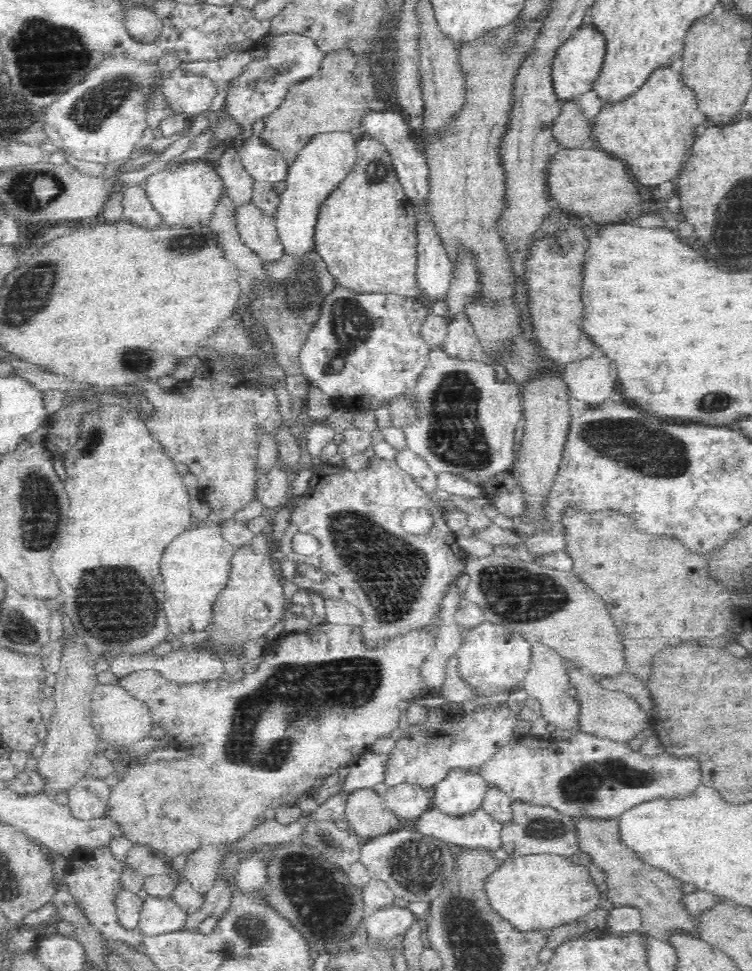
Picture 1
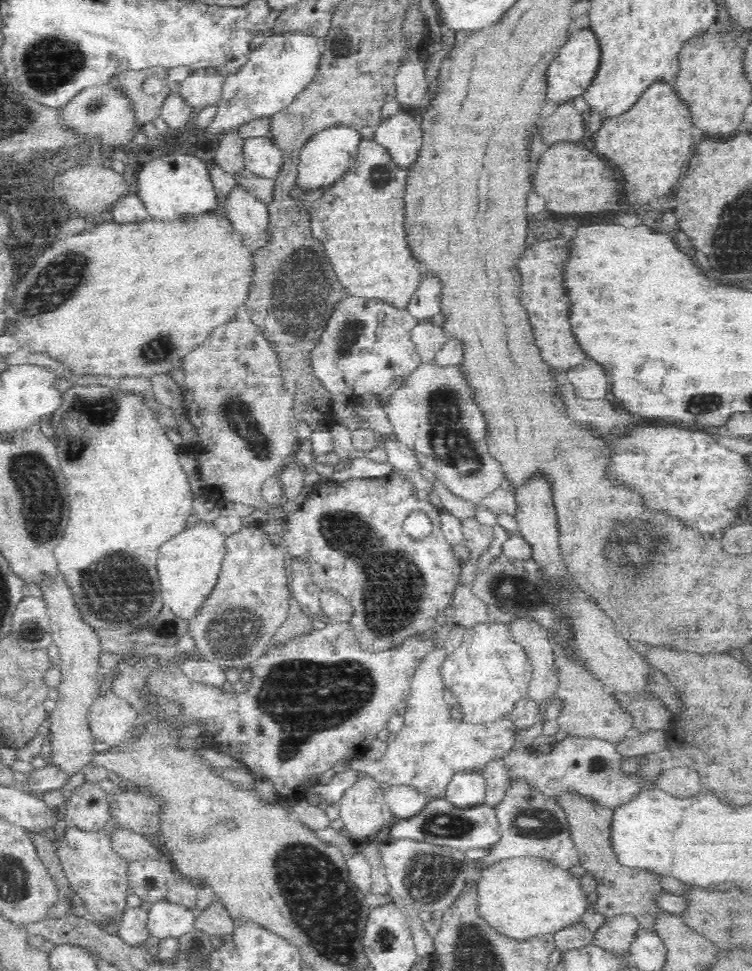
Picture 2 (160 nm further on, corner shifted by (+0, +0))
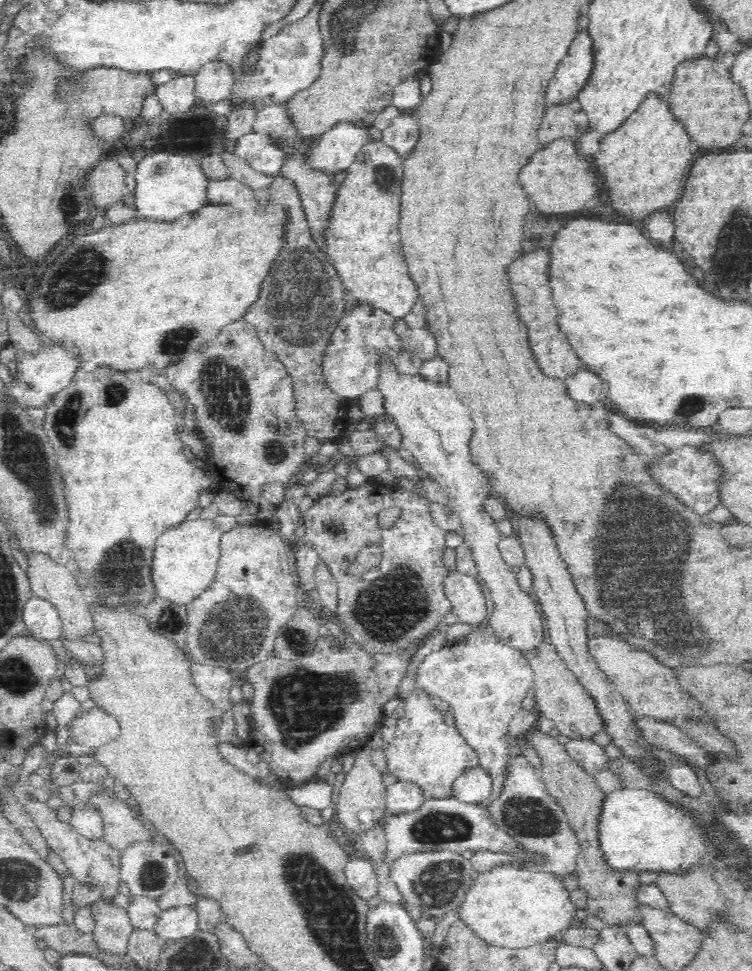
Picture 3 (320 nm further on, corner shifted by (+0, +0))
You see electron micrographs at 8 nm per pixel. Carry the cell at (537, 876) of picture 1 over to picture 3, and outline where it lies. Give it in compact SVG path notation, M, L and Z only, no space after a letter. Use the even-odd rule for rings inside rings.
M508 863L496 865L492 870L479 873L473 880L470 890L465 894L459 910L461 914L459 919L472 926L483 940L505 948L526 948L558 938L564 930L571 928L576 924L577 908L570 900L570 890L566 890L562 879L556 877L554 873Z

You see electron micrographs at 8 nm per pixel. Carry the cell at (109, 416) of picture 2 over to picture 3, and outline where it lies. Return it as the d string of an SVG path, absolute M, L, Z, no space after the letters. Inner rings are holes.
M80 368L71 384L60 390L48 404L42 426L48 432L52 446L58 450L58 464L66 482L70 510L66 550L72 552L78 587L91 606L98 604L108 610L118 610L122 606L136 608L136 618L140 620L144 616L142 610L158 596L152 582L156 540L166 528L182 524L190 512L198 509L196 504L201 492L214 490L214 480L208 476L205 467L190 460L180 440L180 430L176 430L180 423L168 397L157 386L131 374L106 368Z

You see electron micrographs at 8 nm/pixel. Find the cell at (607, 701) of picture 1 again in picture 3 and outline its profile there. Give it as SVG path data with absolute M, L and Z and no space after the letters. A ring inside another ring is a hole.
M544 643L538 650L524 651L524 655L534 671L533 696L539 716L553 720L559 732L570 739L590 739L594 734L607 730L604 717L598 711L596 699L578 681L554 645Z

